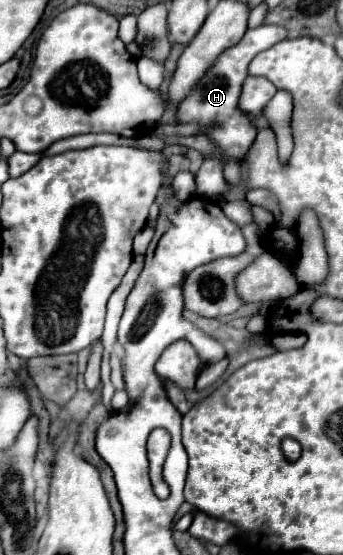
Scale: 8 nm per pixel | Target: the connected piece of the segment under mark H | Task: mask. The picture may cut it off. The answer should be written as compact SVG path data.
M259 25L257 29L247 29L245 35L241 37L241 41L237 45L233 45L231 49L227 49L219 57L215 67L205 73L201 83L193 89L191 99L179 107L179 111L177 111L179 123L197 121L197 123L207 125L205 135L217 143L217 147L223 154L226 157L233 157L237 161L242 160L257 135L257 129L249 123L249 119L237 107L241 87L247 77L247 67L257 53L273 47L275 43L279 43L285 37L287 37L287 31L283 25Z

